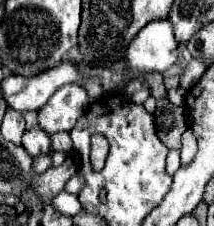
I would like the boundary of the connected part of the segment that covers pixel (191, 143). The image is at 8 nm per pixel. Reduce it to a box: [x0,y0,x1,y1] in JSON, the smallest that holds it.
[181,128,197,164]

